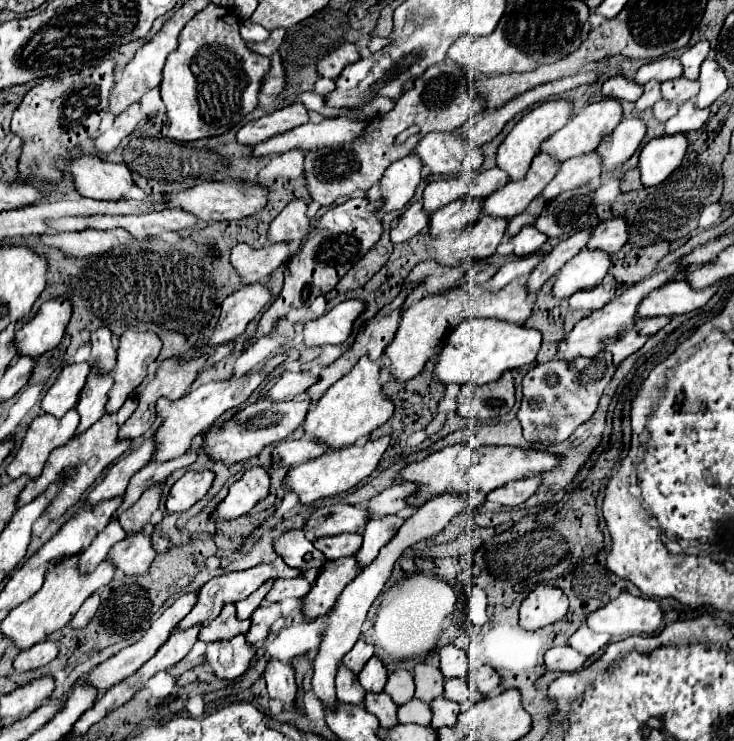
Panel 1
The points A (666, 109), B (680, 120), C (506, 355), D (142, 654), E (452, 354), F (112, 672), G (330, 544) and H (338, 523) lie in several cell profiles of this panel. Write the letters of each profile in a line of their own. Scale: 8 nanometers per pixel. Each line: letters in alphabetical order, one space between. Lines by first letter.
A
B
C E
D F
G
H

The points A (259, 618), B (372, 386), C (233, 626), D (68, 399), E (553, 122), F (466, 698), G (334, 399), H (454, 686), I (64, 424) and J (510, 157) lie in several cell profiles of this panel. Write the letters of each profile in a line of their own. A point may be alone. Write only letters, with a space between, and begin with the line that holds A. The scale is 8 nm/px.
A
B G
C
D
E J
F H
I

